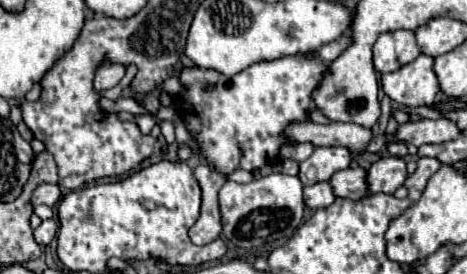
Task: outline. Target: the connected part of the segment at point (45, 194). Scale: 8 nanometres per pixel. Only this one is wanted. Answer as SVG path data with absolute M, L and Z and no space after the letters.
M42 183L42 185L38 185L38 187L34 189L30 203L32 203L32 205L40 205L40 203L44 203L44 205L50 205L50 207L52 207L52 205L58 203L60 197L62 197L62 195L60 195L58 185Z

